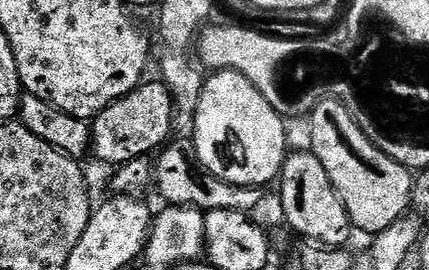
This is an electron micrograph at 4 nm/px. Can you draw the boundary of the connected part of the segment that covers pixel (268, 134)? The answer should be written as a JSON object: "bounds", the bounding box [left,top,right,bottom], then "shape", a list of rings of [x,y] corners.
{"bounds":[191,72,287,188],"shape":[[[213,72],[208,77],[201,91],[197,113],[193,119],[191,139],[195,150],[199,154],[199,162],[211,170],[220,180],[228,184],[238,184],[255,188],[266,186],[278,179],[281,168],[285,165],[287,147],[285,148],[285,124],[281,121],[282,113],[255,90],[253,83],[243,74],[238,72]]]}

